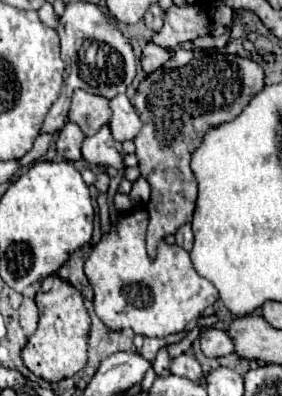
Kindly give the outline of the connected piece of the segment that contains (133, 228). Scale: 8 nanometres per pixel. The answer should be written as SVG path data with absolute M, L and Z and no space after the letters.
M144 206L126 212L126 216L118 214L110 232L92 248L84 270L94 288L96 316L110 330L120 332L128 328L148 338L164 338L182 332L188 322L212 306L218 300L218 290L194 270L190 254L176 244L160 240L158 254L150 260L144 250L146 220L148 212Z

